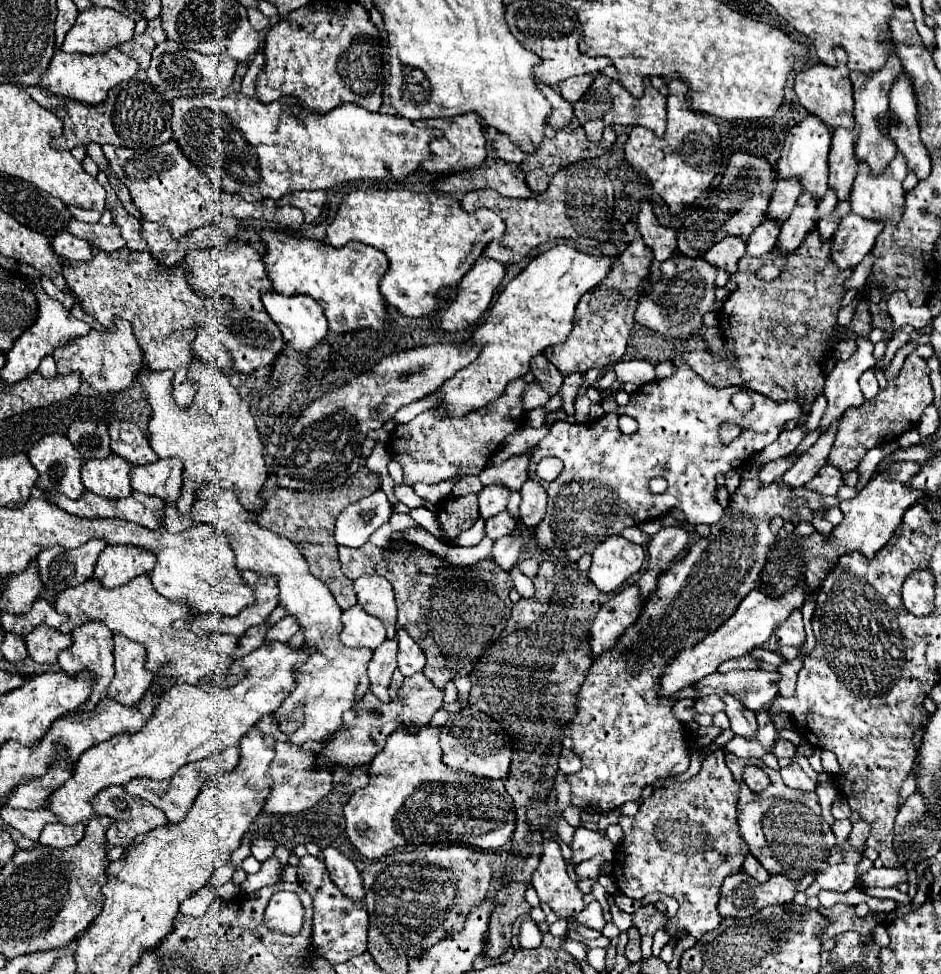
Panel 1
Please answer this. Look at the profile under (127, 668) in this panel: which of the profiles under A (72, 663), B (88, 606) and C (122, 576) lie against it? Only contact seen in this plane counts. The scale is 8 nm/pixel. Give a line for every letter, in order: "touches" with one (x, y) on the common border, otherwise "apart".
A: touches (113, 664)
B: touches (142, 645)
C: apart

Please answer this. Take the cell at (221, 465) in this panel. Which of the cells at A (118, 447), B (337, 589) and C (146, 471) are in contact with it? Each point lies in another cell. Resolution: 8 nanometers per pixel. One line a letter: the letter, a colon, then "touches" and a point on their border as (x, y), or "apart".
A: touches (152, 447)
B: touches (261, 500)
C: touches (181, 473)

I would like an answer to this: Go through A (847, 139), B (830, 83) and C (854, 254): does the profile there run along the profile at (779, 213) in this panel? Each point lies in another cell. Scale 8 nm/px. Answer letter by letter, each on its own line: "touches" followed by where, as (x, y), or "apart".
A: apart
B: apart
C: apart

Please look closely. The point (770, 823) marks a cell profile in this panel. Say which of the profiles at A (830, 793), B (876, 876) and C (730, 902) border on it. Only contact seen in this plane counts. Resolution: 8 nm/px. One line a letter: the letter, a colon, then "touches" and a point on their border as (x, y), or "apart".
A: touches (821, 810)
B: apart
C: touches (785, 876)

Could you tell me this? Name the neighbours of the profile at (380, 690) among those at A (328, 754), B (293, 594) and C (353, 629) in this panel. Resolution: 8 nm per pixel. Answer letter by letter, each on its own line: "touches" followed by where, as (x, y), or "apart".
A: touches (378, 698)
B: touches (367, 671)
C: touches (380, 644)

